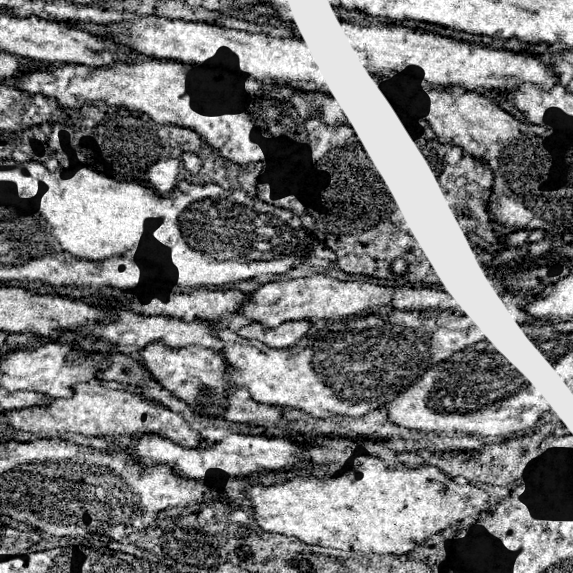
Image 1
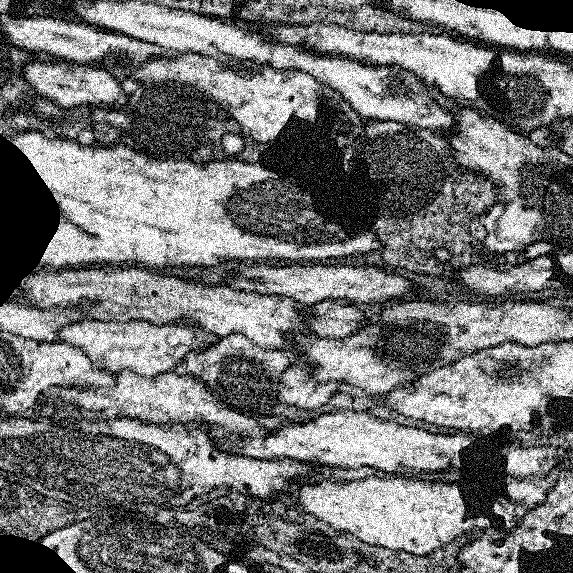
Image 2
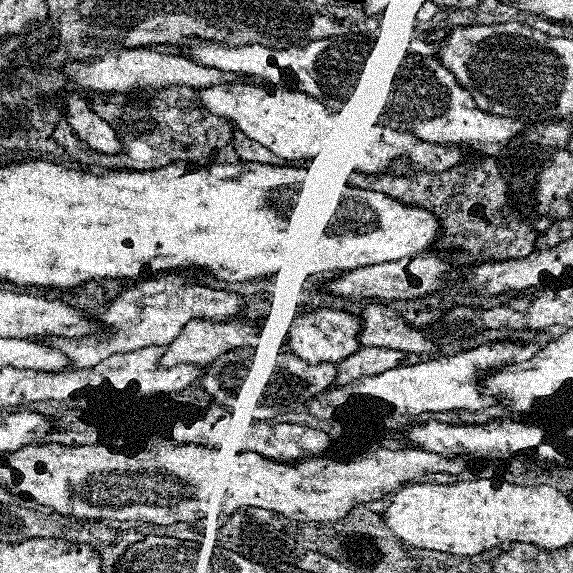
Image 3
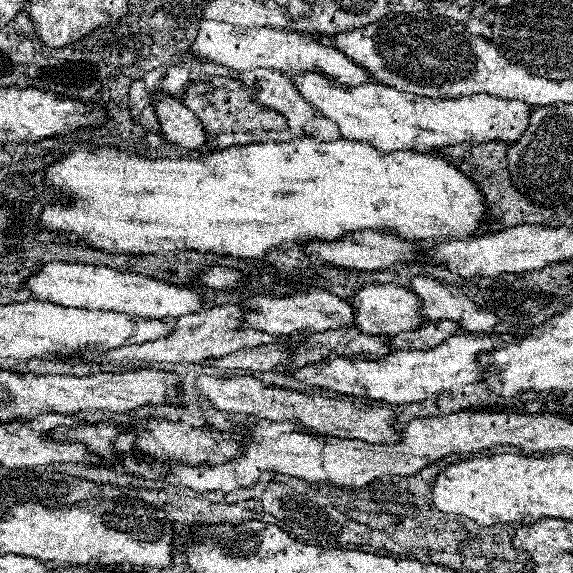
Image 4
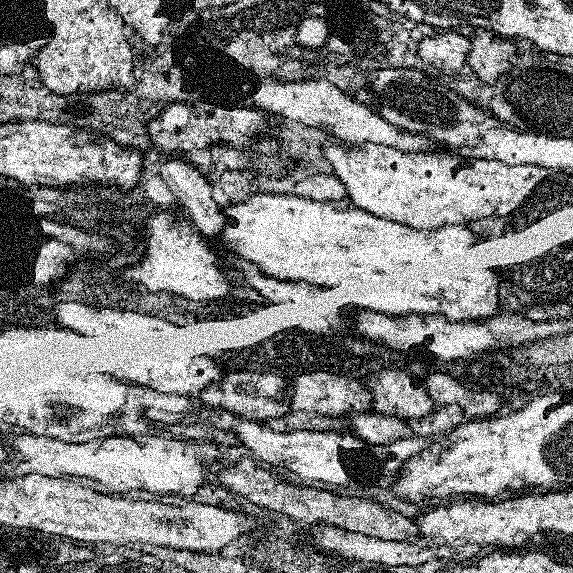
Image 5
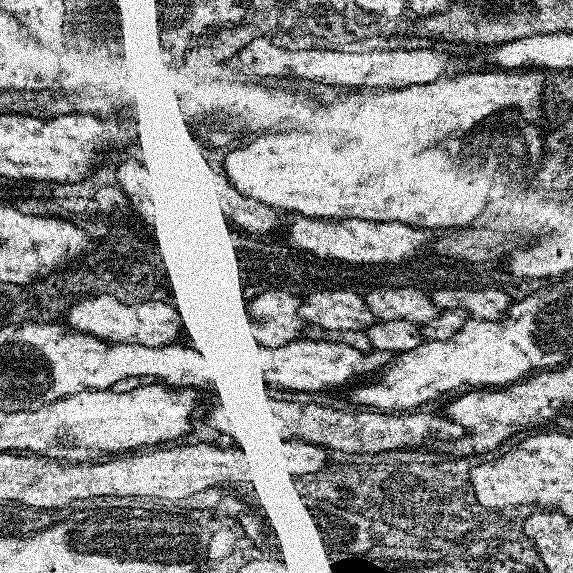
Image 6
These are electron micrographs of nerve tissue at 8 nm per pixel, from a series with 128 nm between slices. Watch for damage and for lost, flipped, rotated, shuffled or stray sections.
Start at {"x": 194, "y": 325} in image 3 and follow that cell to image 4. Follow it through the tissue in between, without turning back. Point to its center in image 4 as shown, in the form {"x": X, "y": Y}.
{"x": 318, "y": 312}

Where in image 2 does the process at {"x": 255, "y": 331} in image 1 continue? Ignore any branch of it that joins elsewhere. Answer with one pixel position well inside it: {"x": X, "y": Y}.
{"x": 335, "y": 319}

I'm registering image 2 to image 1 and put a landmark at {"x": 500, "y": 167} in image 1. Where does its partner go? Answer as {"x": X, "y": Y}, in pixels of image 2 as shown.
{"x": 508, "y": 181}

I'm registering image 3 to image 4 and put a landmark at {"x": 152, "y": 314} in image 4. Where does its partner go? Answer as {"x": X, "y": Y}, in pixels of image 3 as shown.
{"x": 94, "y": 343}

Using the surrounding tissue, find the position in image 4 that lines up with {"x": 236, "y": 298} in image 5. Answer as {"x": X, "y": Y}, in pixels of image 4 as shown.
{"x": 245, "y": 251}

